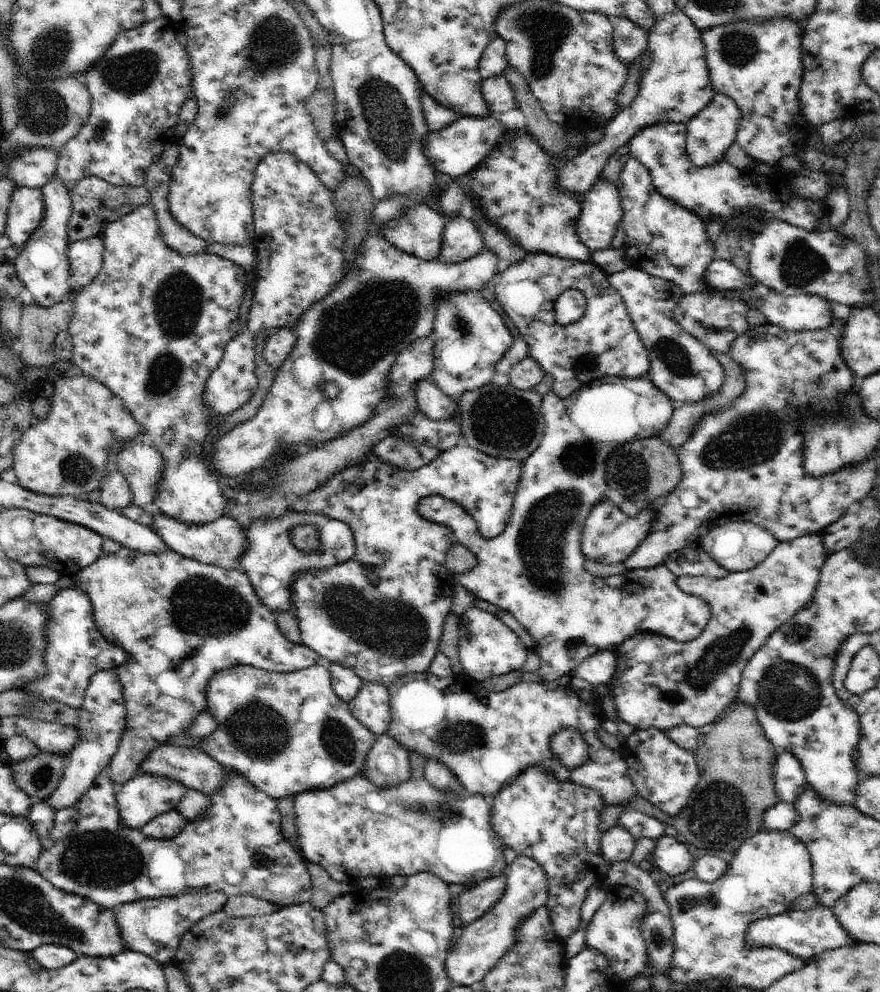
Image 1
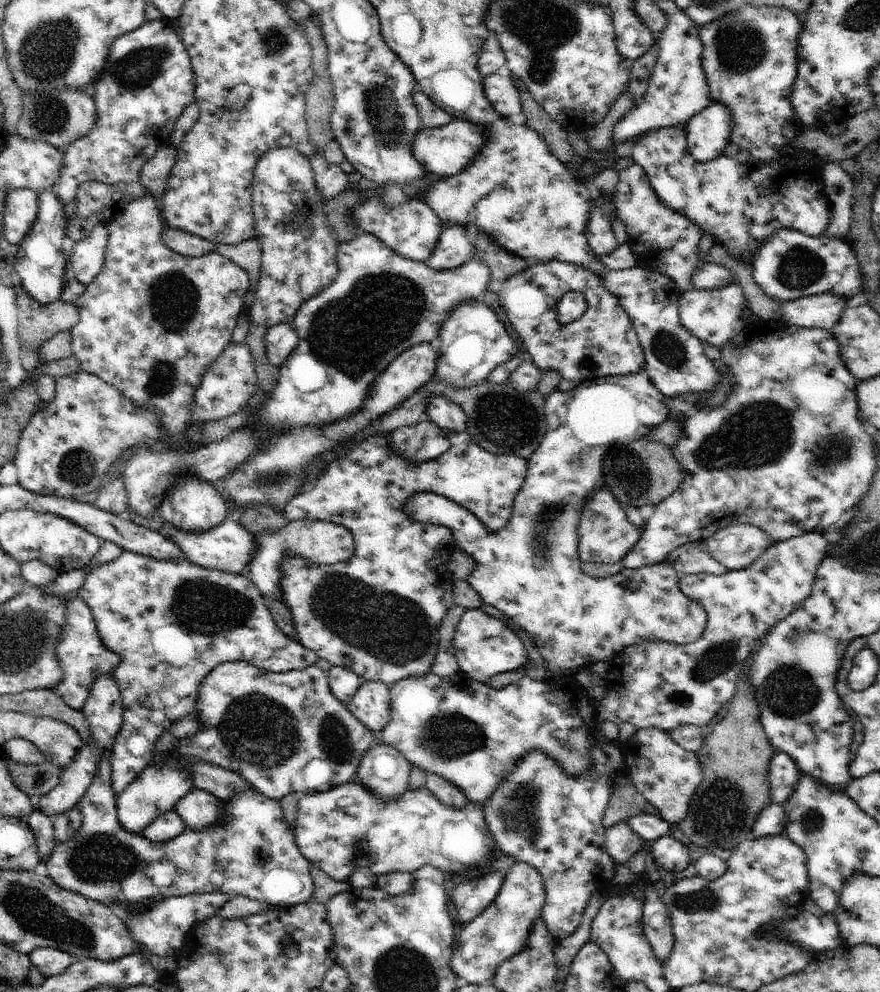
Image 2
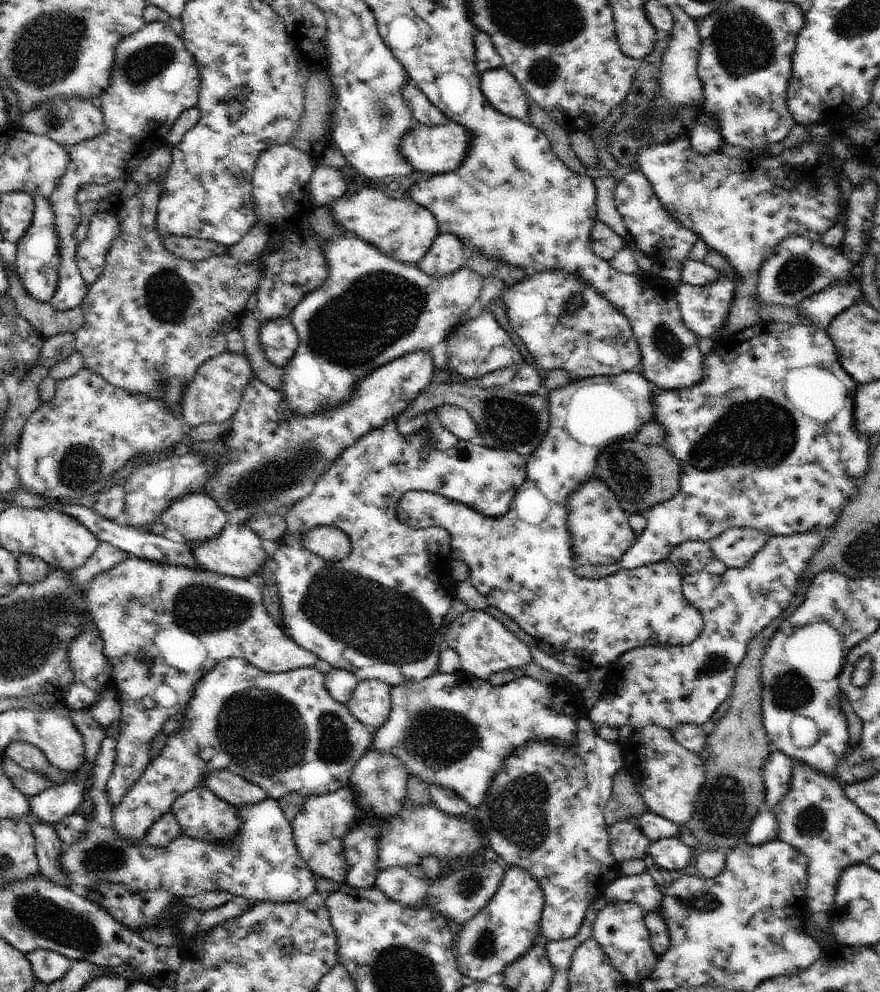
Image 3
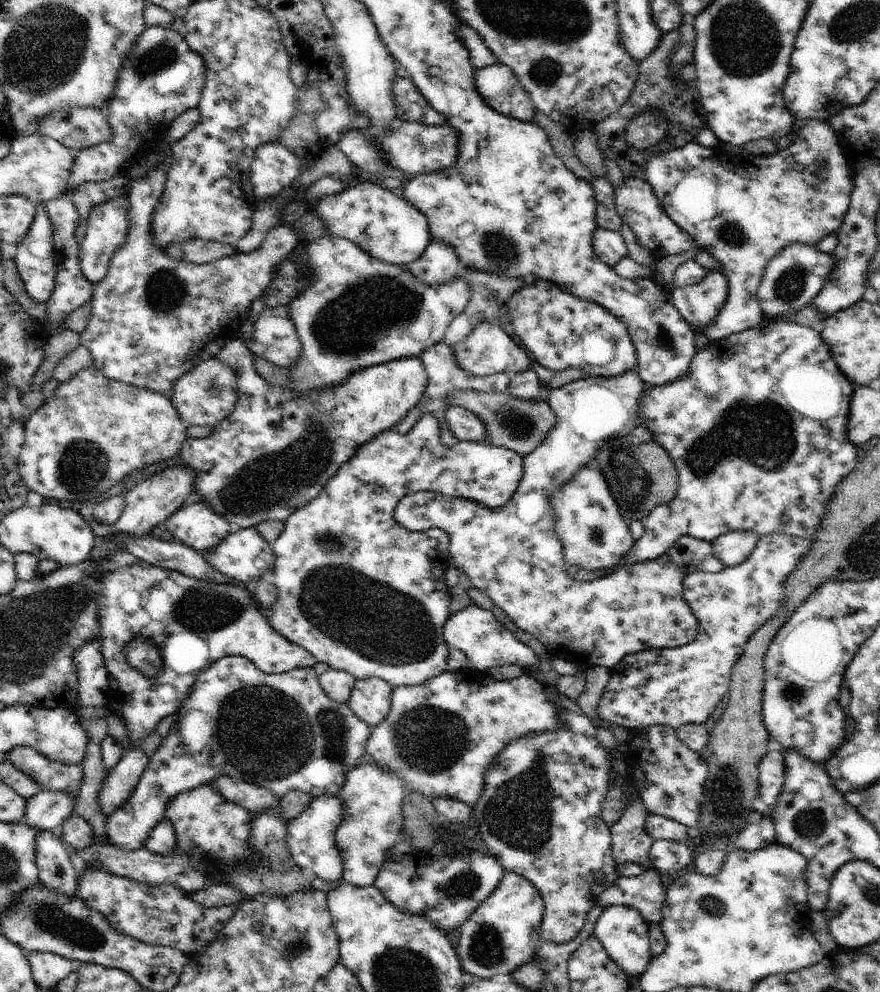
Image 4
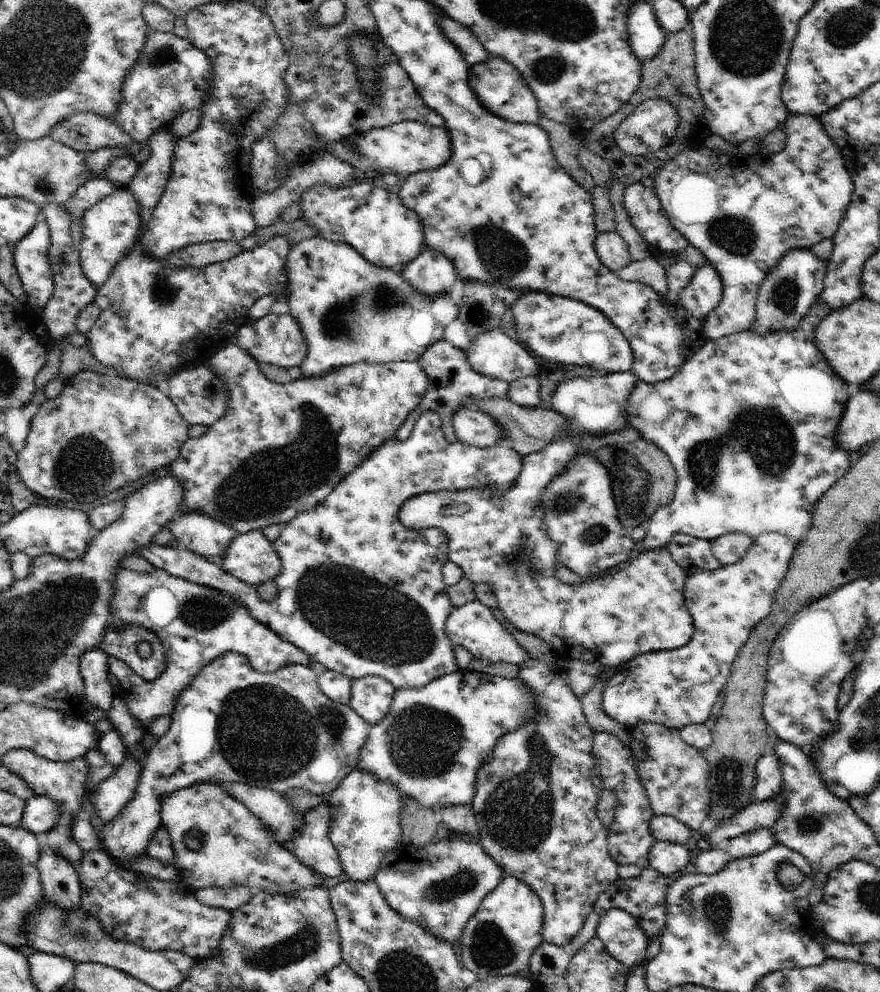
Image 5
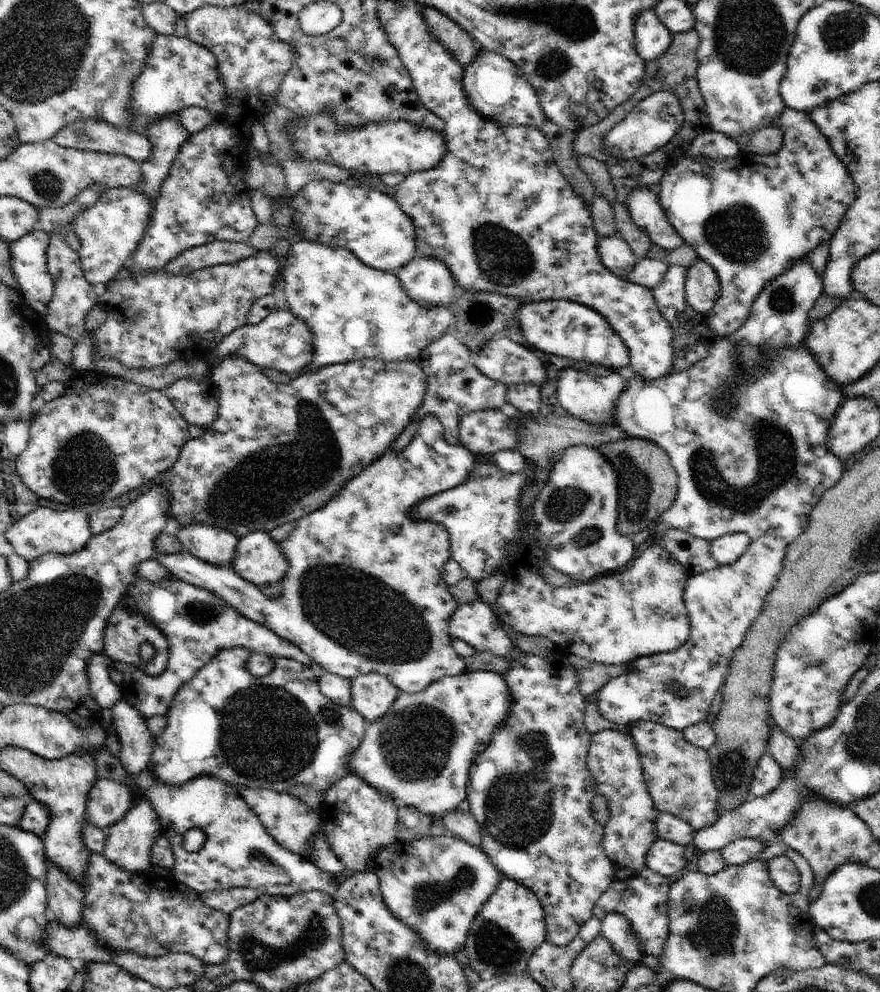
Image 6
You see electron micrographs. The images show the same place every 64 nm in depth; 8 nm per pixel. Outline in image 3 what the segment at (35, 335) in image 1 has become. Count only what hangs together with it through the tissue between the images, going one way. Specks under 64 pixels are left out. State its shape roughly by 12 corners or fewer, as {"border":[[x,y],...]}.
{"border":[[10,268],[10,297],[16,310],[42,340],[74,333],[84,310],[56,310],[26,292]]}

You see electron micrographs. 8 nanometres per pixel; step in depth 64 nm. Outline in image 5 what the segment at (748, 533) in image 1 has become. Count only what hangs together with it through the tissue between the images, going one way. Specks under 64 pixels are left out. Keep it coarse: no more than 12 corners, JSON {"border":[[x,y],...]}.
{"border":[[728,533],[711,541],[721,566],[739,562],[754,539]]}

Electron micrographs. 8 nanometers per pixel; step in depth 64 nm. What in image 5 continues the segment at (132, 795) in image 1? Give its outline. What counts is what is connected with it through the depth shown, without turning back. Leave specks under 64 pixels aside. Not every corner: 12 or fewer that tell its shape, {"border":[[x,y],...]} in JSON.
{"border":[[225,652],[180,693],[104,825],[146,855],[195,782],[323,796],[372,725],[312,668]]}

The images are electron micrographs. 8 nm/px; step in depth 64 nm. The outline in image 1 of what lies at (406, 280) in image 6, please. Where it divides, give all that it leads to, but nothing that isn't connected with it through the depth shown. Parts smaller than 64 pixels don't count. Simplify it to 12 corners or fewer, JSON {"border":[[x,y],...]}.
{"border":[[446,223],[437,261],[456,265],[484,250],[476,224]]}

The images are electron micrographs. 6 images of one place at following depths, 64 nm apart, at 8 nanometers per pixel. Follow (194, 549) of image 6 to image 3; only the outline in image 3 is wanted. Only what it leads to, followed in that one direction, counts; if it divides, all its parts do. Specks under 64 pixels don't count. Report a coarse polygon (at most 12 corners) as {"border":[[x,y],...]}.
{"border":[[201,489],[174,500],[160,522],[208,542],[228,514]]}

